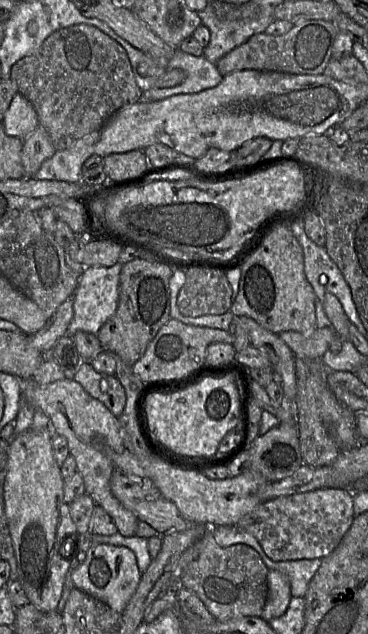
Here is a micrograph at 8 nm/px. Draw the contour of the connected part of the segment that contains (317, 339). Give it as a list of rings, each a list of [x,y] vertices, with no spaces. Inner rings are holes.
[[[330,326],[328,328],[316,328],[311,334],[283,331],[278,336],[296,357],[321,359],[329,349],[336,334],[333,326]]]

